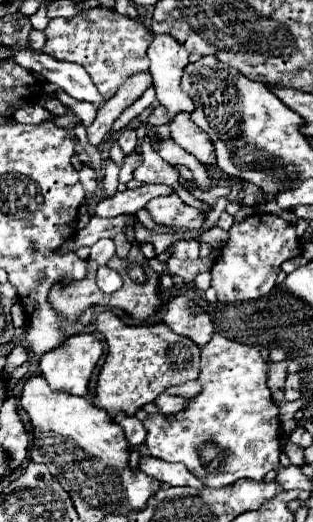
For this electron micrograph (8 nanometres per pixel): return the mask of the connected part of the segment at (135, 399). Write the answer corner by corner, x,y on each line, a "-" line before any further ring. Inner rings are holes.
103,311
97,317
97,331
105,337
109,353
97,377
93,403
109,415
125,413
131,417
143,405
153,403
165,389
199,377
199,347
163,323
129,327
111,311

